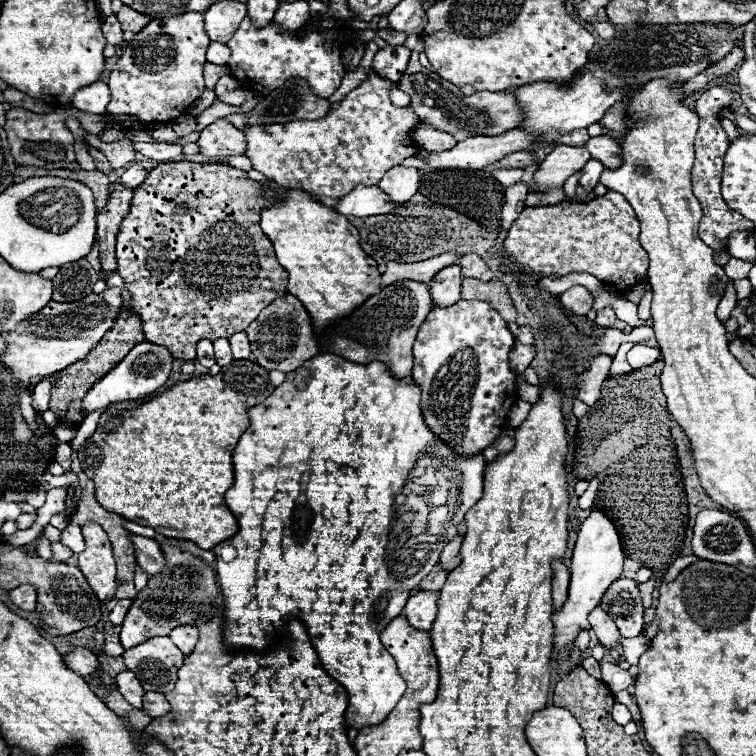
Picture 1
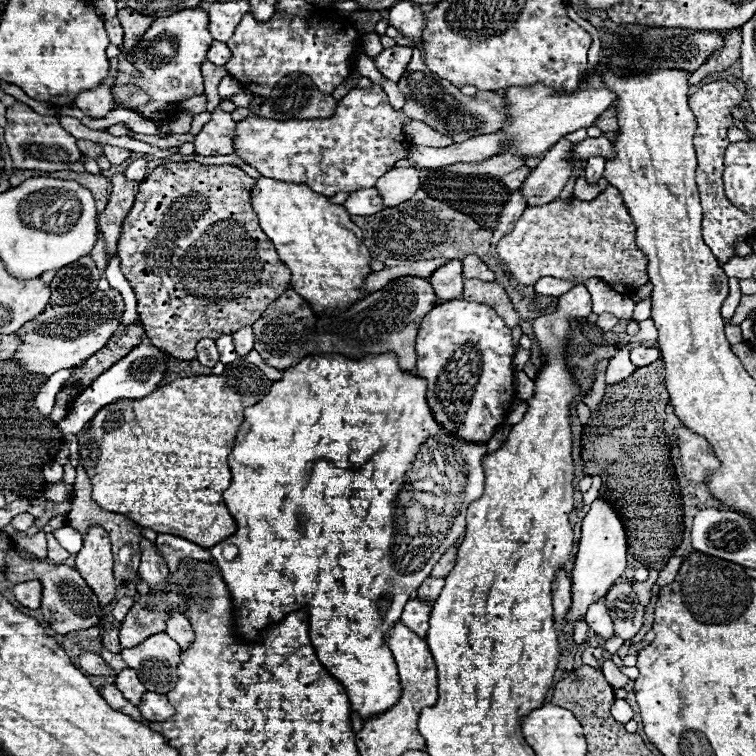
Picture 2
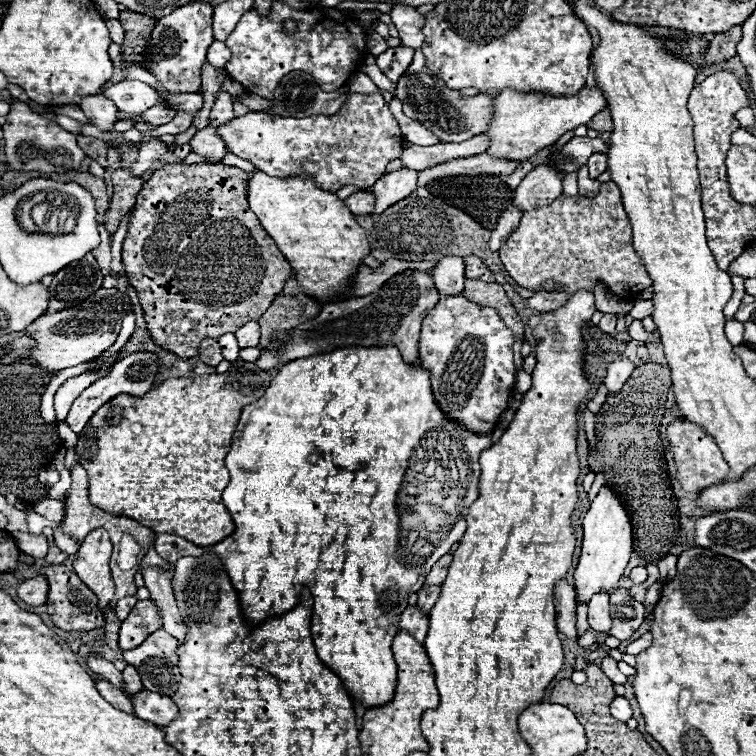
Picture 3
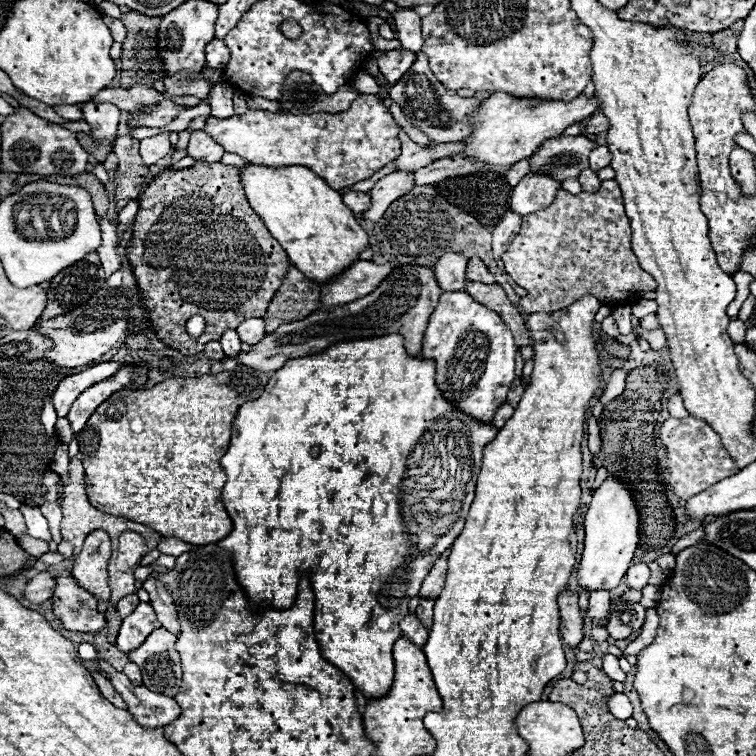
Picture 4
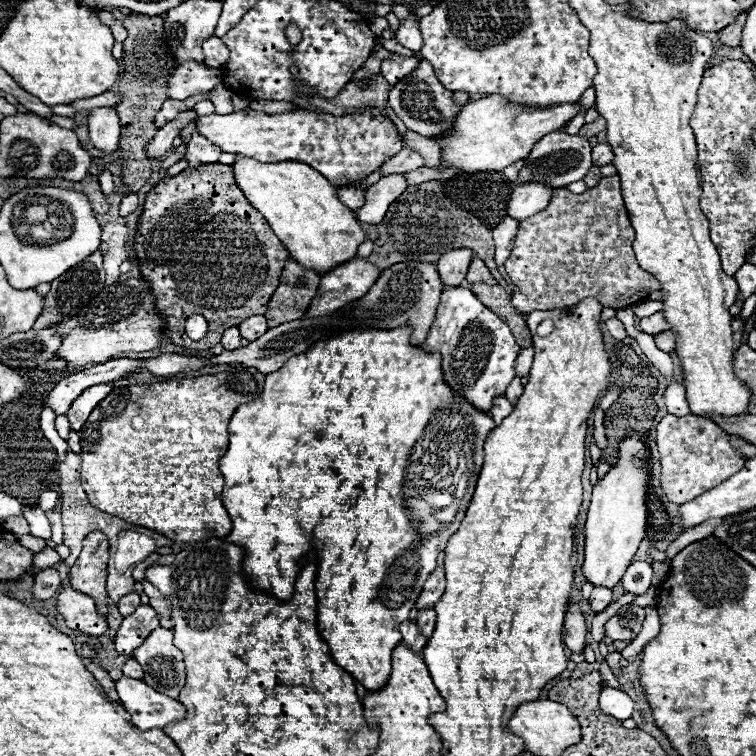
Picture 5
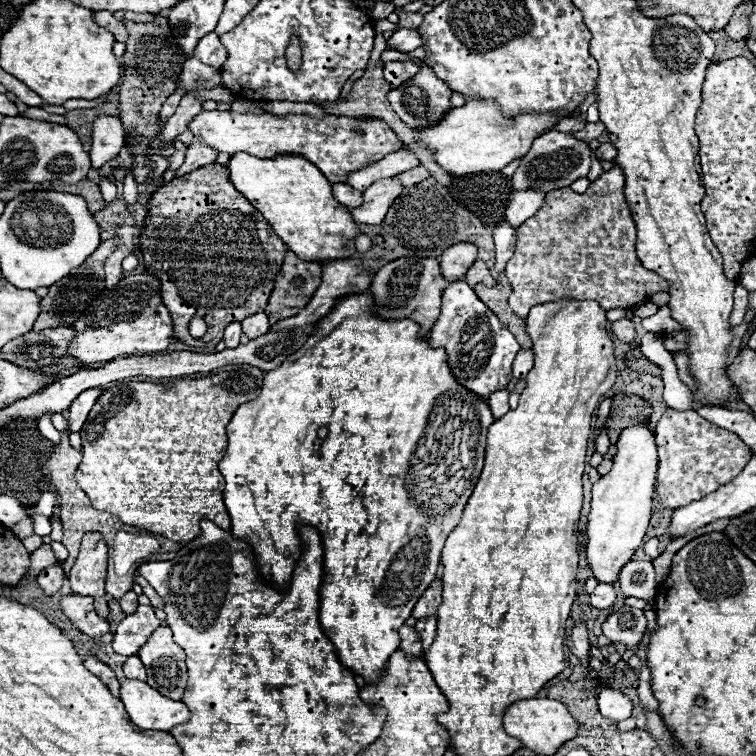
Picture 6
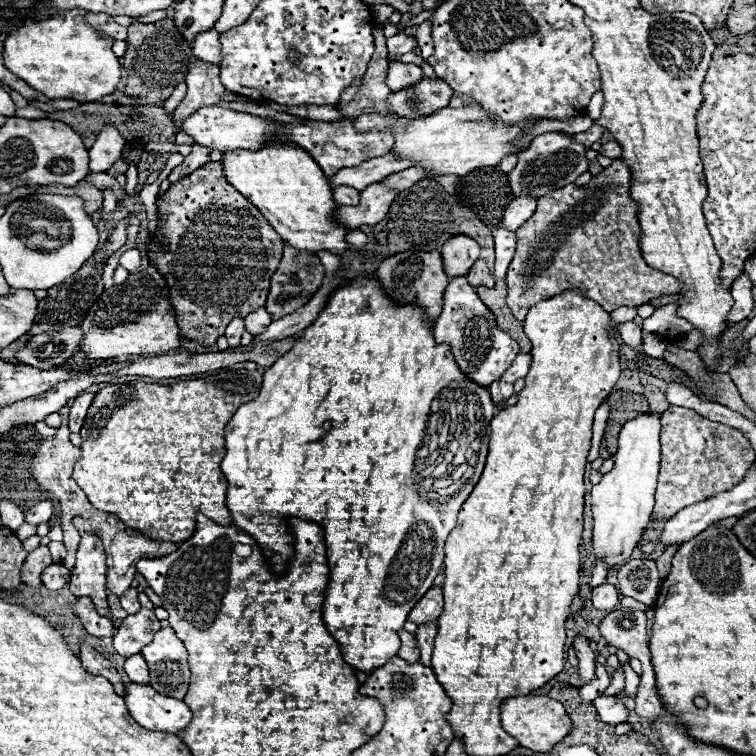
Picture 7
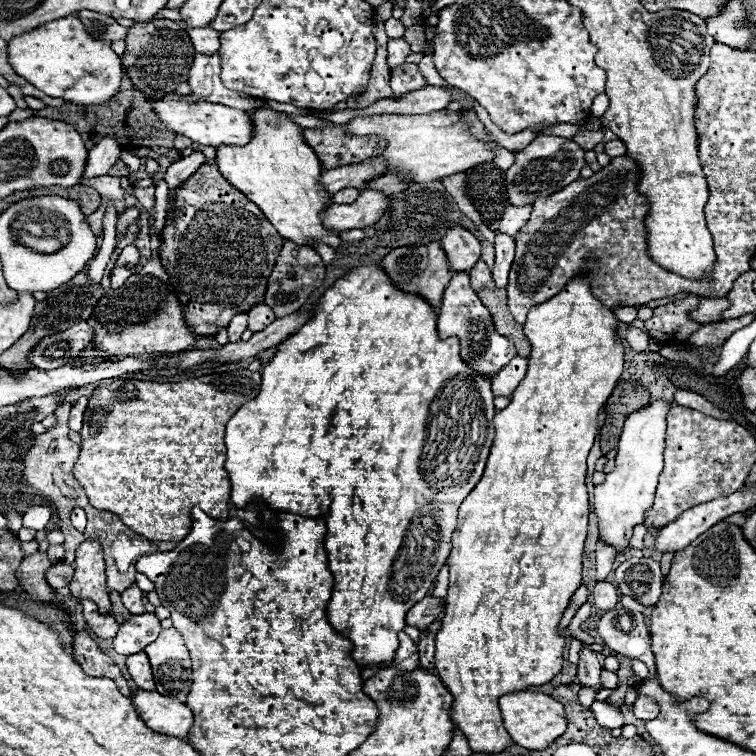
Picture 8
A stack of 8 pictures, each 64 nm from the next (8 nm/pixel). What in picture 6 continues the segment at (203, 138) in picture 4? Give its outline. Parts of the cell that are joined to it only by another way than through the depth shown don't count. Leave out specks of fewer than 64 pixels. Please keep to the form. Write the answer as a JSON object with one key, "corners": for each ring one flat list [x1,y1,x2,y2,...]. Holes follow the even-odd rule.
{"corners":[[194,138,194,142,188,146,184,164,176,170,174,176,180,178,180,174,188,174,188,172,192,172,192,170,196,170,196,168,202,168,202,166,214,162,214,160,216,160,216,154,218,154,216,150,212,150,210,146,204,146,198,138]]}

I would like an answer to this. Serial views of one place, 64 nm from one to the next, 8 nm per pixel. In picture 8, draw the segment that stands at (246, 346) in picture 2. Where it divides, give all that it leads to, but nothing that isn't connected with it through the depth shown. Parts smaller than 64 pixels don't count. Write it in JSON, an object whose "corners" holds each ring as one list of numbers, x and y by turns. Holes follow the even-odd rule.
{"corners":[[256,304,256,306,252,306,250,312,248,312,248,330,260,332,260,330,264,330,266,326,270,326,274,320,276,320,276,316,274,316,274,312,272,312,270,306,266,306,266,304]]}

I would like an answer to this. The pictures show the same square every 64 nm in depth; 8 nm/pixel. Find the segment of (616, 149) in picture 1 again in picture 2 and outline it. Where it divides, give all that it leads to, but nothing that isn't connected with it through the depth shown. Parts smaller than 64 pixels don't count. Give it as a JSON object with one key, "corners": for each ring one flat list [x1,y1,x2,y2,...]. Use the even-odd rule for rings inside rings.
{"corners":[[606,136,600,138,586,138,572,148,574,160,588,160,590,156,604,156,606,160,612,158,612,142]]}

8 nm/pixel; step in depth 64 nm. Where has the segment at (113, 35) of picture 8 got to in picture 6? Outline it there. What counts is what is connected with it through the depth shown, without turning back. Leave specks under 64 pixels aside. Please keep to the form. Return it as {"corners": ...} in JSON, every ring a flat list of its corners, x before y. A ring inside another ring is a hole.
{"corners":[[102,10,102,12,94,12,94,14,92,14,92,20,94,20,98,26,106,28,110,34,114,34,114,38,116,38,118,42,126,42,128,32,126,32,124,24,118,22,118,20,116,20,112,14,108,14,106,10]]}

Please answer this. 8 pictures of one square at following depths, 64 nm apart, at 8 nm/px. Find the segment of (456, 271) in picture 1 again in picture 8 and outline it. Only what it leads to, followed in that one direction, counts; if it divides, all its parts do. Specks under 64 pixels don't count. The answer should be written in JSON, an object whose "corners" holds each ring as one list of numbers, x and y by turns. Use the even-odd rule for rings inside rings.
{"corners":[[452,226,440,240,444,252,448,254,450,270,470,270,480,260,480,240,462,226]]}

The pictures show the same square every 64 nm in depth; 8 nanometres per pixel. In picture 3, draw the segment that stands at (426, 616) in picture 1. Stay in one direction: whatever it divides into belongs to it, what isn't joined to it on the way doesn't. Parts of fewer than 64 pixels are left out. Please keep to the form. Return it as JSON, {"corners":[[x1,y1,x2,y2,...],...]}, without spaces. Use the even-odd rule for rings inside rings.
{"corners":[[408,606,408,610,404,610,404,614,402,614,400,630,412,634,416,638,416,642,422,644,428,634,428,618,424,618,424,614,420,614,420,610,416,606]]}

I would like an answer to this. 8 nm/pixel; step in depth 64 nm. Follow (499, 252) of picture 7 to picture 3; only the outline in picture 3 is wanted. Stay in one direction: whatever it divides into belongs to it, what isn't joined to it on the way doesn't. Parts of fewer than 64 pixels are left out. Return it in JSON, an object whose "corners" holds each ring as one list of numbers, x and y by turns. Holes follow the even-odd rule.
{"corners":[[508,206,504,210,504,214,498,218,496,228,492,230,492,238,490,238,490,250,498,254,500,246,504,244,504,240,508,240,508,236,518,228,522,218,522,212,516,210,516,206]]}

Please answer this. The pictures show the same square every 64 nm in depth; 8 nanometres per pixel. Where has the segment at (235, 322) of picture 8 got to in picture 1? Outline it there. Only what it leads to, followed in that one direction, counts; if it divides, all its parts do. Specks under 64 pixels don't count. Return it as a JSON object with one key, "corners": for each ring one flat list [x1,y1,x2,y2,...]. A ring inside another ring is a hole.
{"corners":[[218,338,218,340,214,340,214,352,216,352,216,362,218,362,220,366,226,366,226,364,230,364,230,362,234,360,228,338]]}

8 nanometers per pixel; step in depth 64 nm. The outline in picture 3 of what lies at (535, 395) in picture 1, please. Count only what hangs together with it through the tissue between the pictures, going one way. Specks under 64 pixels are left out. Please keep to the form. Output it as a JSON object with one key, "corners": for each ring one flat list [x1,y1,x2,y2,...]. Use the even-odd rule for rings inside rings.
{"corners":[[520,370,516,374,516,382,514,384,514,388,517,392,524,395,532,386,532,378,531,375]]}

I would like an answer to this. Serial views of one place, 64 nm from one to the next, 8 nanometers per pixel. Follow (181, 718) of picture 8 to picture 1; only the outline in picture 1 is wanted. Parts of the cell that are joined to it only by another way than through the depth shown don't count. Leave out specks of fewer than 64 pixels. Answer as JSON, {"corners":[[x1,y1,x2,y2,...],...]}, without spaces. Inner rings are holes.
{"corners":[[76,648,74,652,66,654,64,660,70,666,70,670,80,672,82,676,88,676,88,674,94,674,94,672,100,670,98,656,92,650,86,650,86,648],[146,692,144,694,144,706,142,706,144,714,148,714,150,718,162,718,166,716,172,708,166,702,164,694,156,694,156,692]]}

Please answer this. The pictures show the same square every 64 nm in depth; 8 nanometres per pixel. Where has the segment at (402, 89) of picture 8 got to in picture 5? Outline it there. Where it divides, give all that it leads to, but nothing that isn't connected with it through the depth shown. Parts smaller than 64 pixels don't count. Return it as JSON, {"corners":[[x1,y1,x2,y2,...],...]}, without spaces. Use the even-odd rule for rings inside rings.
{"corners":[[394,54,392,58,382,62,382,76,388,80,388,84,394,86,404,76,408,76,412,70,416,70,418,62,420,62,418,58,404,58,404,56]]}

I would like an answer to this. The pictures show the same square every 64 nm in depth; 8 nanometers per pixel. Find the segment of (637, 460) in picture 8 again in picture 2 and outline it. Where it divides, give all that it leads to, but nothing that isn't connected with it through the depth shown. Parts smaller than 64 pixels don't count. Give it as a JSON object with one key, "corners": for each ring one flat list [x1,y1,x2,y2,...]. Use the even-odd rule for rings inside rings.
{"corners":[[598,496,582,520,582,536,578,544,574,570,572,570,572,608,566,616,568,626,562,628,562,634,566,640,572,638,572,626,576,620,580,620,580,616,586,614,588,606,596,598,604,596,614,586,614,582,624,574,626,556,628,556,628,544,626,544,624,524,618,512,614,510,614,506,602,496]]}

